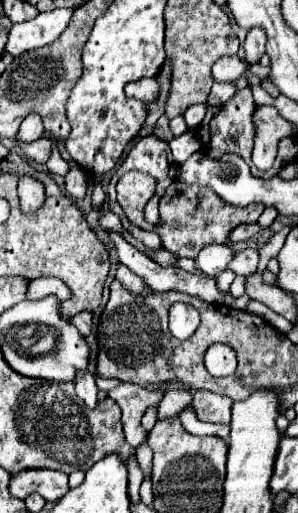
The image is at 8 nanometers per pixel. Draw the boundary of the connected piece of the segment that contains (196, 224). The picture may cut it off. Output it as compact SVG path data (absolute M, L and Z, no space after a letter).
M173 181L162 197L164 225L152 225L152 231L160 235L162 247L166 251L174 253L176 257L194 259L212 241L228 241L228 235L234 227L242 223L256 223L264 209L266 209L264 203L236 207L222 201L214 191L208 191L208 189L202 191L195 184L187 185L180 181Z

